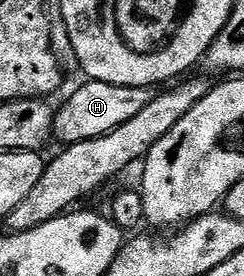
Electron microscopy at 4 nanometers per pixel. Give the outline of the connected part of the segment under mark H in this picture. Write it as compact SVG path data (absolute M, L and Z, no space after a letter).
M85 80L85 83L62 104L53 119L53 133L61 144L72 144L83 140L95 140L139 116L155 97L148 86L116 86L106 82Z

